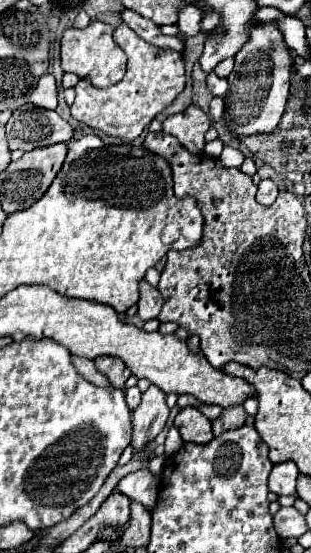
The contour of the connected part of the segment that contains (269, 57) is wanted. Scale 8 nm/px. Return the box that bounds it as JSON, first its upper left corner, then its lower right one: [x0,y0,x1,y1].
[224,25,294,135]

